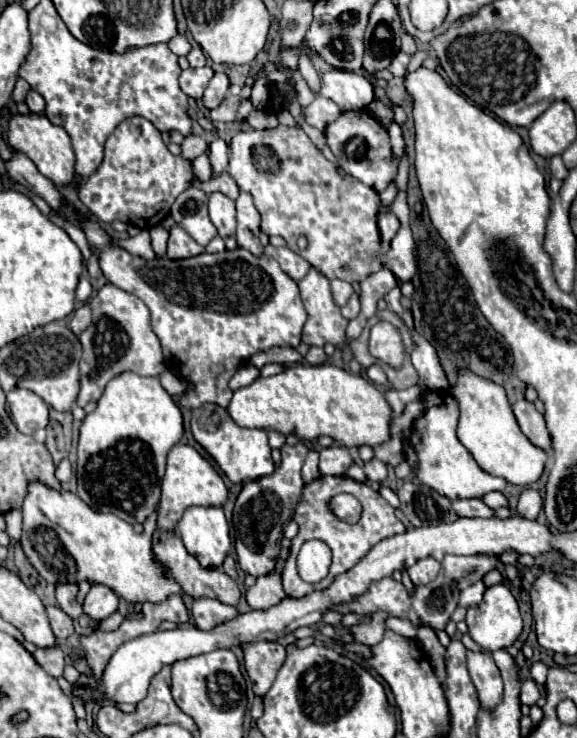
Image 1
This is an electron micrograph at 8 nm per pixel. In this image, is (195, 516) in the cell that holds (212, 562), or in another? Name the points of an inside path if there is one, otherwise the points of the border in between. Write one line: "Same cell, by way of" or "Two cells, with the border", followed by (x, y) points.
Same cell, by way of (209, 535)

